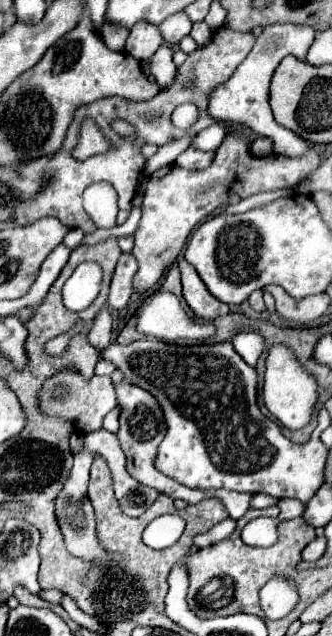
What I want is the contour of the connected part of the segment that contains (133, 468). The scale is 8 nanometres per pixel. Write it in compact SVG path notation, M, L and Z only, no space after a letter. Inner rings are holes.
M119 383L117 385L117 403L121 407L121 417L119 417L119 431L117 431L117 439L121 443L121 449L127 457L127 471L131 477L135 477L141 485L147 485L147 487L153 487L157 489L159 493L167 493L171 499L183 499L188 504L193 505L207 499L207 497L219 497L227 511L229 511L229 517L231 519L239 519L247 509L249 509L249 499L251 495L249 493L237 493L237 491L227 491L227 489L191 489L191 487L185 487L177 481L173 481L171 477L167 475L161 475L155 467L153 467L153 455L157 453L157 447L159 443L163 441L165 437L165 421L163 421L163 411L159 407L159 403L155 401L155 397L131 383Z

